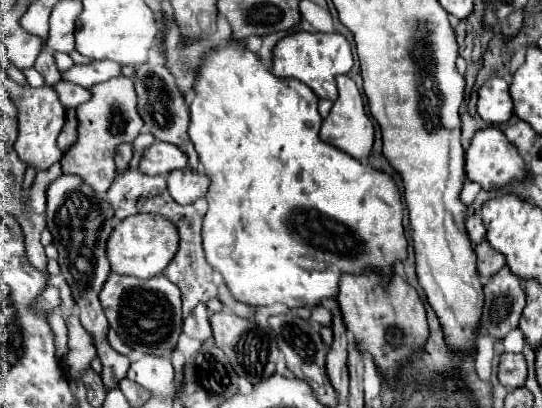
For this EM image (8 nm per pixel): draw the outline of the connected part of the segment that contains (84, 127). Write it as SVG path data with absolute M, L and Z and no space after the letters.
M125 76L111 78L107 82L91 86L93 98L81 106L77 106L77 118L79 118L79 136L77 142L65 152L61 158L63 172L67 174L77 174L81 176L99 196L105 196L109 186L115 180L115 150L123 142L133 142L141 130L143 130L143 120L137 112L137 96L133 88L133 80Z

